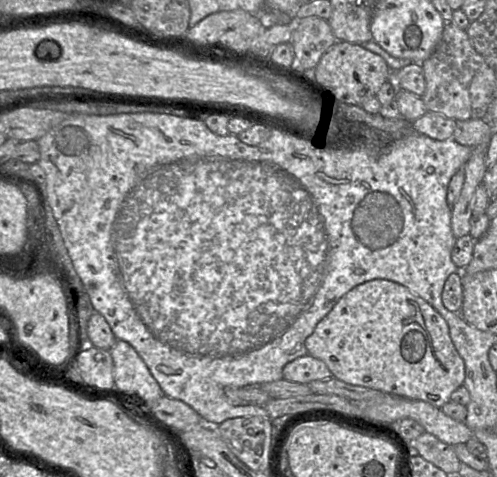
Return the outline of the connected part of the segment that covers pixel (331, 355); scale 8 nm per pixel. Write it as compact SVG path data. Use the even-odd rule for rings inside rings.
M386 279L370 280L348 291L317 324L305 346L308 355L323 361L340 381L421 400L437 408L451 401L452 392L464 383L464 361L450 338L447 322L424 299Z

